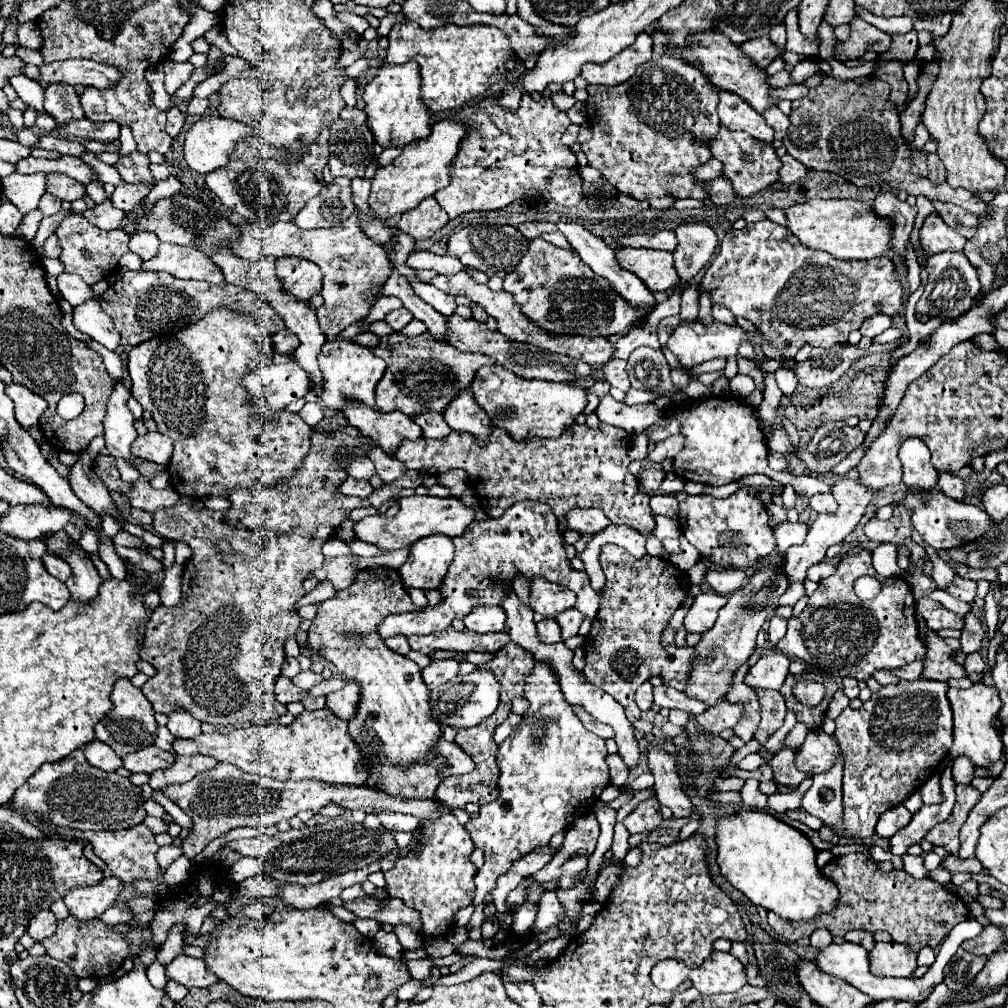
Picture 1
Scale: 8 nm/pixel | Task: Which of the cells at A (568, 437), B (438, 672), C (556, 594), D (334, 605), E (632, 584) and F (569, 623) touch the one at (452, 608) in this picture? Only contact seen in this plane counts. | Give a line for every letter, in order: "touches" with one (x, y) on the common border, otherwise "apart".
A: touches (537, 501)
B: apart
C: touches (557, 584)
D: touches (393, 614)
E: touches (598, 607)
F: touches (579, 611)

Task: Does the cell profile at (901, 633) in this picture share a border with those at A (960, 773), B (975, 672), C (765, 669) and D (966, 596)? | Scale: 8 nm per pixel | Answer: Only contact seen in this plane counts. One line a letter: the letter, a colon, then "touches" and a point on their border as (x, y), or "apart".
A: apart
B: apart
C: touches (783, 653)
D: apart

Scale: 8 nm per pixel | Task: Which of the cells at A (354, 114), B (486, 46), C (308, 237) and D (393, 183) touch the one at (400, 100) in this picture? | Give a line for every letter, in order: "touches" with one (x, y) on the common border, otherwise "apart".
A: touches (365, 115)
B: touches (420, 78)
C: apart
D: touches (419, 139)

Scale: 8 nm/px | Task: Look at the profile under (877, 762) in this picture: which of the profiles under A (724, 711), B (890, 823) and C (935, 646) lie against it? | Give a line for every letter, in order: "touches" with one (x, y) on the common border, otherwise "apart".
A: apart
B: touches (882, 813)
C: touches (933, 679)

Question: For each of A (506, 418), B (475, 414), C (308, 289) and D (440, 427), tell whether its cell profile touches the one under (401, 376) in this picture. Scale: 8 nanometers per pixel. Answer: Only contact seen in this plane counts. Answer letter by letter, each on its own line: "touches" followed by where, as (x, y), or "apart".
A: touches (477, 370)
B: touches (453, 398)
C: apart
D: touches (428, 412)

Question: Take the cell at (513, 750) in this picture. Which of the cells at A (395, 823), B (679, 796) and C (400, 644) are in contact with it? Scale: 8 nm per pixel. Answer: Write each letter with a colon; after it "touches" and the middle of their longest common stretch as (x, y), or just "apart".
A: apart
B: apart
C: apart

